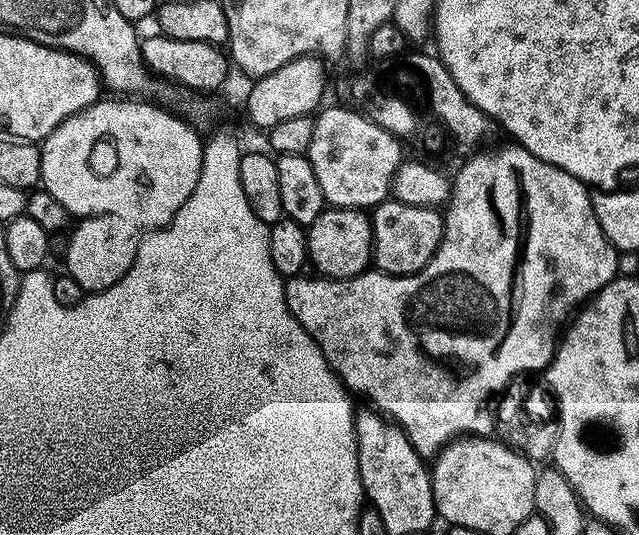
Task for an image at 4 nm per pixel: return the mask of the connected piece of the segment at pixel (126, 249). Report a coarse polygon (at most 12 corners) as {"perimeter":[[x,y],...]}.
{"perimeter":[[93,215],[70,232],[67,271],[83,293],[113,289],[141,229]]}

